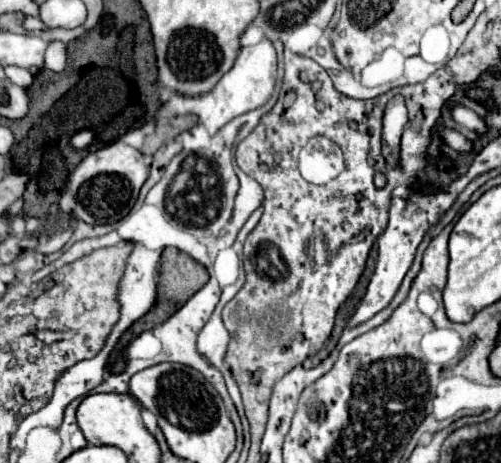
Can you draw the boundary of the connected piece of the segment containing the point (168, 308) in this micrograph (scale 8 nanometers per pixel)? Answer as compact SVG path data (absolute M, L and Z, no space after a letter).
M167 247L165 251L163 251L163 257L161 257L161 275L159 275L159 291L157 291L157 303L155 303L155 307L143 317L143 319L139 319L133 327L131 327L131 331L135 333L135 335L139 335L143 329L153 329L157 323L165 323L183 303L187 303L205 283L209 281L209 273L207 273L207 269L203 267L203 265L199 265L195 259L191 259L189 255L185 255L185 253L181 253L179 249L175 249L175 247Z

